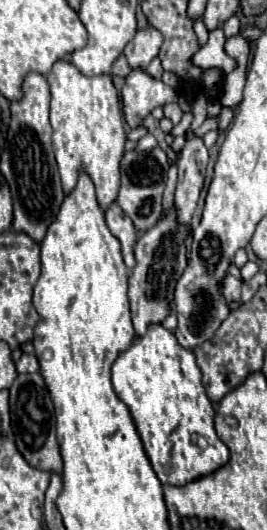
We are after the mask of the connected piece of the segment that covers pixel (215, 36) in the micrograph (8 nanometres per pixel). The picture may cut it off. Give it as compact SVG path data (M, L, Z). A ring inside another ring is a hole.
M222 29L210 31L208 43L192 57L194 65L198 67L220 67L224 73L230 73L236 67L236 61L224 53L224 33Z

